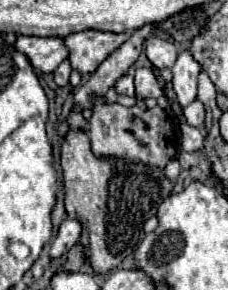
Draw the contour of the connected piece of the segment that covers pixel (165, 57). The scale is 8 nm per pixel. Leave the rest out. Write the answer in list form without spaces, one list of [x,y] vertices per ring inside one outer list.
[[[148,37],[146,39],[146,55],[156,69],[164,69],[164,67],[172,67],[176,63],[178,53],[176,53],[174,43],[160,39],[160,37]]]

